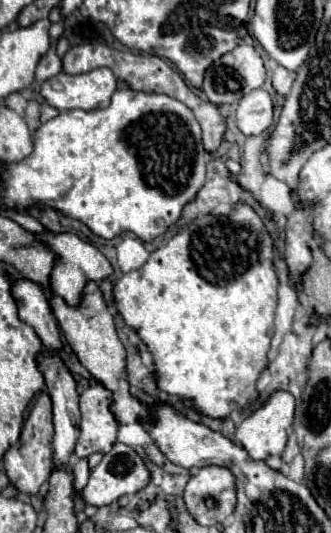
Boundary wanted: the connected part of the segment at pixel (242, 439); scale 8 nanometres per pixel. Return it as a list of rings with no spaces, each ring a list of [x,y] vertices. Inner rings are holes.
[[[274,392],[264,406],[254,410],[254,414],[250,414],[248,420],[244,420],[236,428],[236,440],[244,446],[248,456],[254,460],[266,460],[268,456],[280,456],[286,446],[292,420],[294,420],[294,396],[290,392]]]

